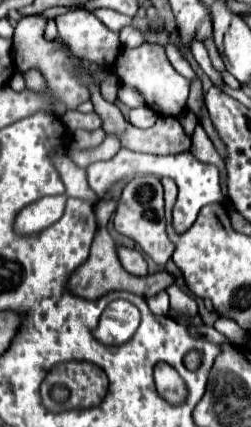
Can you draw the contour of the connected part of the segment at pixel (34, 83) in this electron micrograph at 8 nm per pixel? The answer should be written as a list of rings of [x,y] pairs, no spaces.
[[[35,69],[23,73],[23,79],[25,79],[25,85],[27,85],[31,91],[41,91],[41,89],[45,89],[45,81],[43,81],[41,73],[35,71]]]

